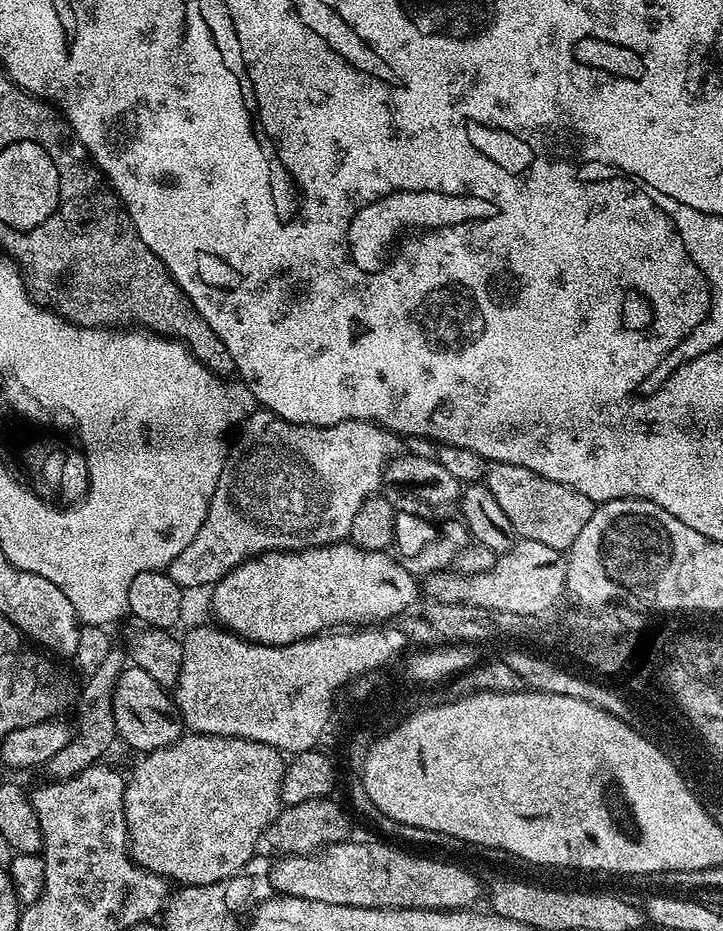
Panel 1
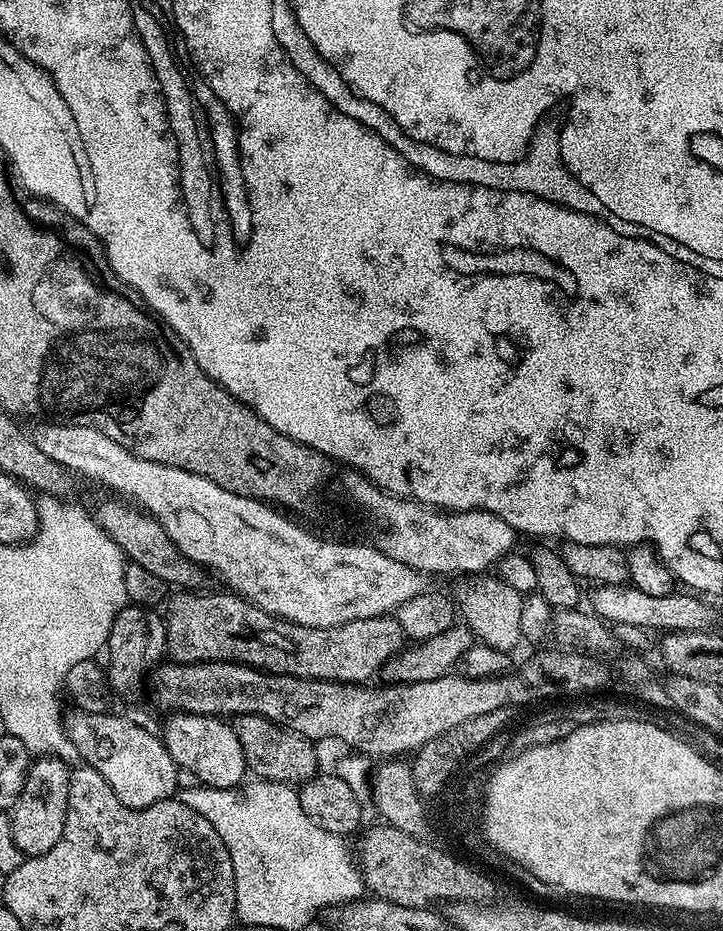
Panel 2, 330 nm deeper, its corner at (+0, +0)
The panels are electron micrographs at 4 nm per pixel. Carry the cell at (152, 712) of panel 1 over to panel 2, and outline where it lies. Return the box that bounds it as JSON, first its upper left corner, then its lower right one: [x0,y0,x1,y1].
[162,712,246,789]

